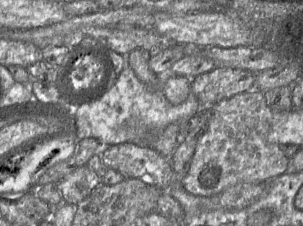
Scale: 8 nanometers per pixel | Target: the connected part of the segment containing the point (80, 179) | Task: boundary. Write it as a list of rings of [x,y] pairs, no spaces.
[[[84,165],[63,178],[57,187],[64,203],[77,205],[100,184],[101,178],[88,165]]]

